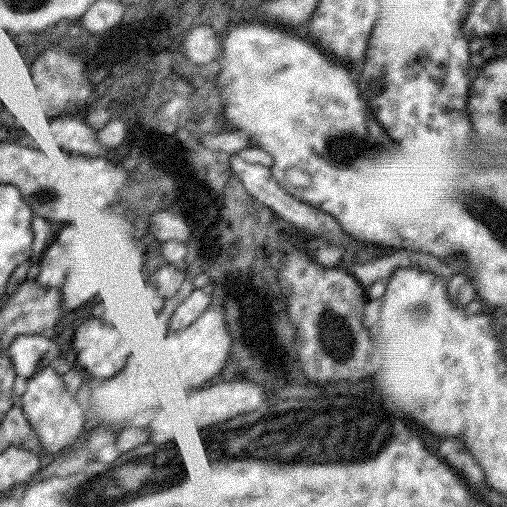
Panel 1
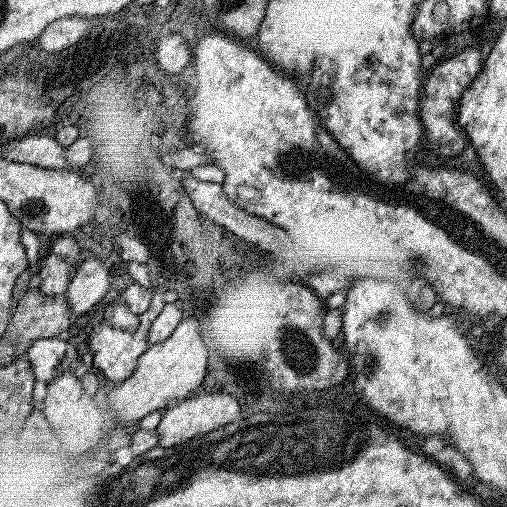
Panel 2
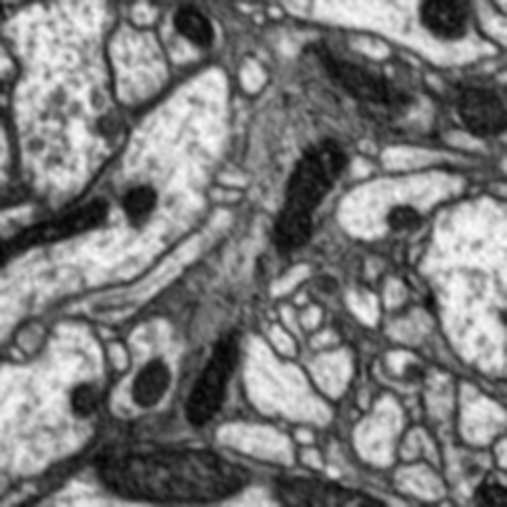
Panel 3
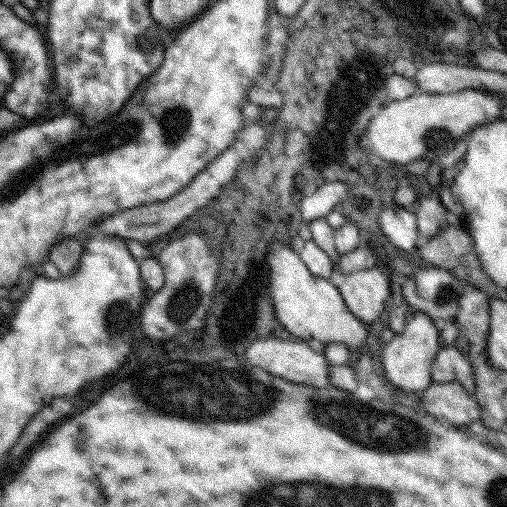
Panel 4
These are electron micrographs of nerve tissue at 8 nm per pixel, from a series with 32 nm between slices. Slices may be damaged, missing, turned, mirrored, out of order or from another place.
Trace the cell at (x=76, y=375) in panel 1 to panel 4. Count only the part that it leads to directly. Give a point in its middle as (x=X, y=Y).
(x=397, y=326)

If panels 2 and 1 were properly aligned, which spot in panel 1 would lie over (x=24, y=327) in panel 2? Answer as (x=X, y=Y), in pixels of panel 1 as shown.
(x=10, y=322)

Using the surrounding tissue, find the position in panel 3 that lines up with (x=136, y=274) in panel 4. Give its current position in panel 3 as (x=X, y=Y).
(x=102, y=357)

